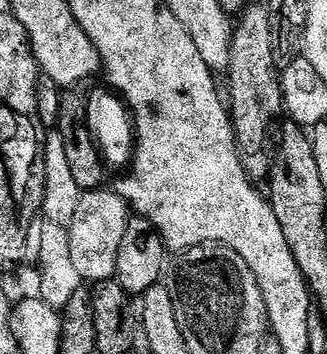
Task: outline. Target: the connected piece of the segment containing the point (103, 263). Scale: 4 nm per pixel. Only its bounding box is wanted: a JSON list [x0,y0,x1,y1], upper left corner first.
[66,188,130,284]

